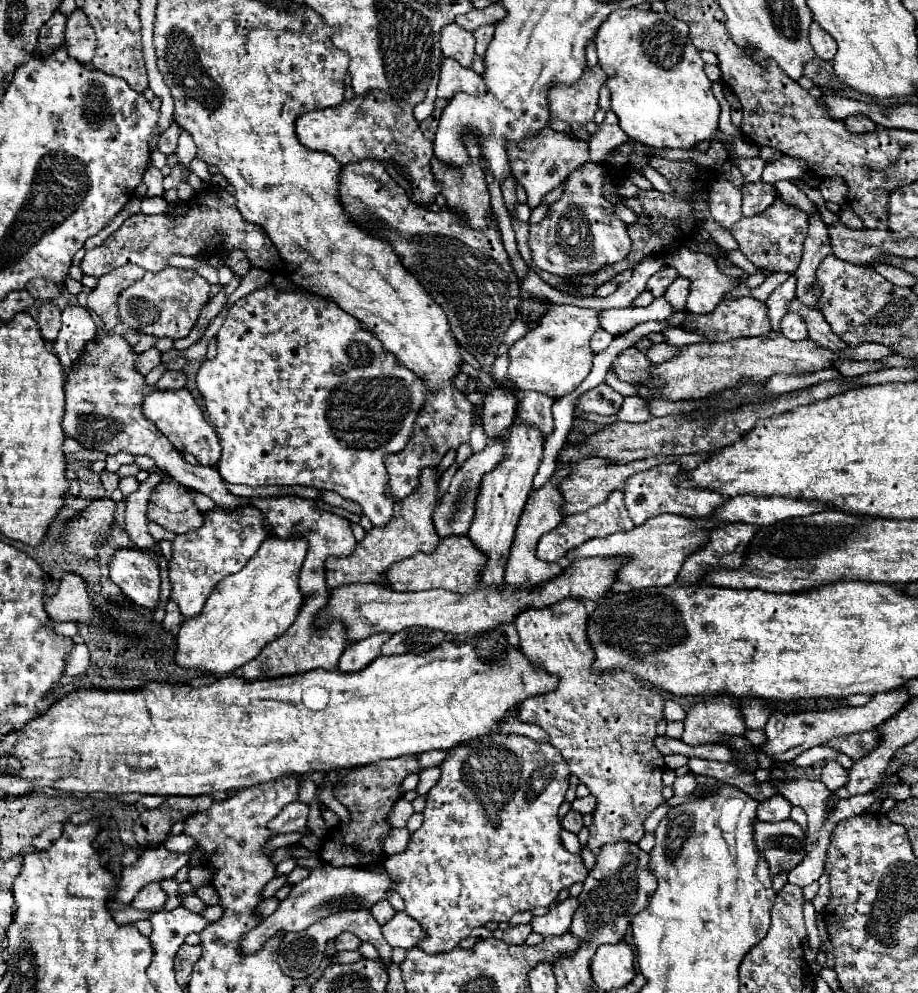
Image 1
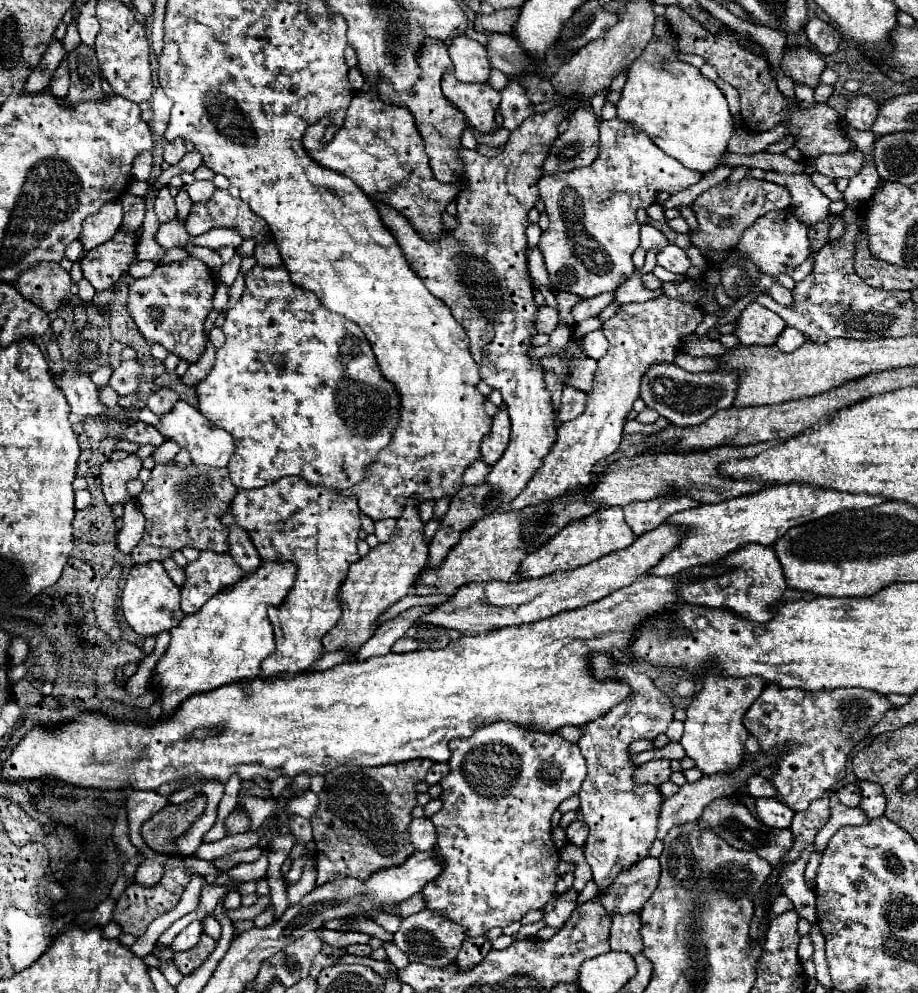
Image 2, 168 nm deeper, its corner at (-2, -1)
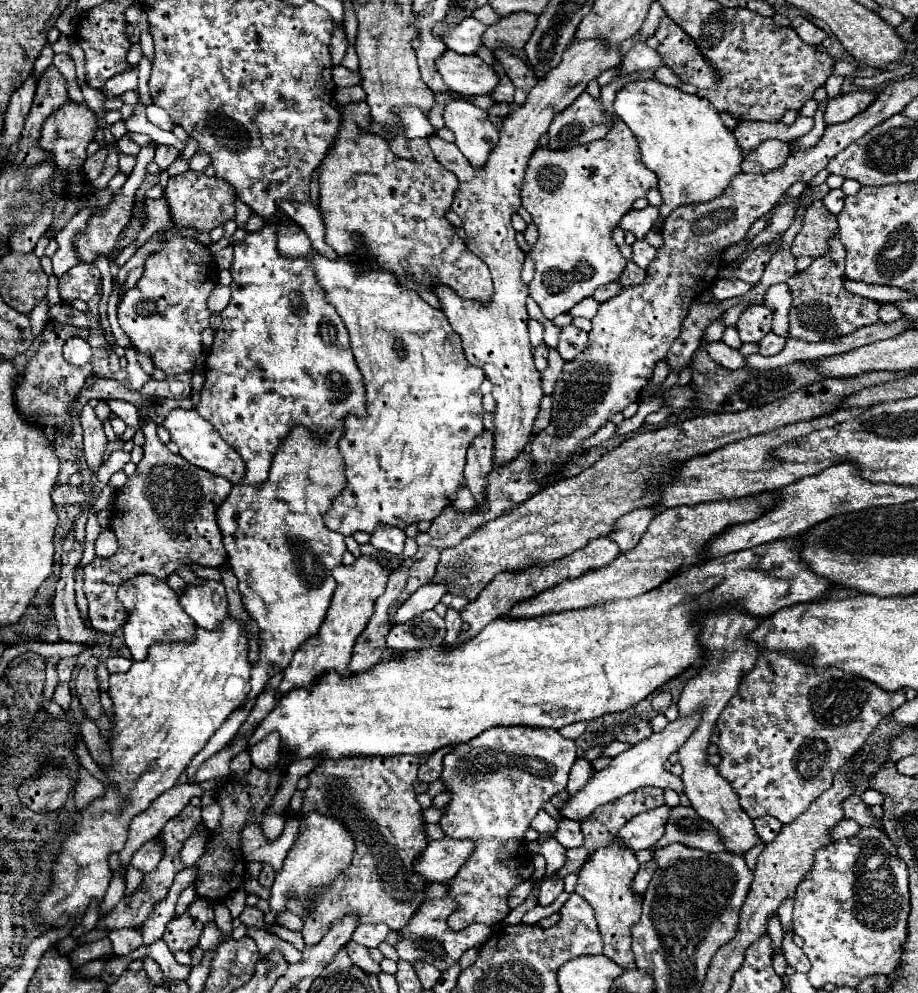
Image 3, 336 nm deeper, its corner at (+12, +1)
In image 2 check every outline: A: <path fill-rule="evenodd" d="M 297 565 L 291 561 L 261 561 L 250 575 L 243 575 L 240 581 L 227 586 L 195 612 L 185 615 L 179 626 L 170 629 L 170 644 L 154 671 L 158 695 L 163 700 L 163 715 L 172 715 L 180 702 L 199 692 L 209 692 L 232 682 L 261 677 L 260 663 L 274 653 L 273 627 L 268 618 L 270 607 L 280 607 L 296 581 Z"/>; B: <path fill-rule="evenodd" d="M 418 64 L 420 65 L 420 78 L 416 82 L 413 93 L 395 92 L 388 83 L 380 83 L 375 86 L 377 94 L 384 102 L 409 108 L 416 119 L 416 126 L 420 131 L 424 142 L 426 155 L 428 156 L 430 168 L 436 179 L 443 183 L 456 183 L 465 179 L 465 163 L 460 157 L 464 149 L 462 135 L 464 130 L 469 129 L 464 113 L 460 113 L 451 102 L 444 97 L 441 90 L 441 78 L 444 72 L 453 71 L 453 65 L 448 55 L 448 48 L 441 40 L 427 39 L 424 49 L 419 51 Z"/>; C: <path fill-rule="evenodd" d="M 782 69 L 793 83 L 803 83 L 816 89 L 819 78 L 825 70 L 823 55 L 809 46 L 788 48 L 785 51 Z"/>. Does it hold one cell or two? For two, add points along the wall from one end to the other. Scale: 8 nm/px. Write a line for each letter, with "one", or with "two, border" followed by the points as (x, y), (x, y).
A: one
B: one
C: one

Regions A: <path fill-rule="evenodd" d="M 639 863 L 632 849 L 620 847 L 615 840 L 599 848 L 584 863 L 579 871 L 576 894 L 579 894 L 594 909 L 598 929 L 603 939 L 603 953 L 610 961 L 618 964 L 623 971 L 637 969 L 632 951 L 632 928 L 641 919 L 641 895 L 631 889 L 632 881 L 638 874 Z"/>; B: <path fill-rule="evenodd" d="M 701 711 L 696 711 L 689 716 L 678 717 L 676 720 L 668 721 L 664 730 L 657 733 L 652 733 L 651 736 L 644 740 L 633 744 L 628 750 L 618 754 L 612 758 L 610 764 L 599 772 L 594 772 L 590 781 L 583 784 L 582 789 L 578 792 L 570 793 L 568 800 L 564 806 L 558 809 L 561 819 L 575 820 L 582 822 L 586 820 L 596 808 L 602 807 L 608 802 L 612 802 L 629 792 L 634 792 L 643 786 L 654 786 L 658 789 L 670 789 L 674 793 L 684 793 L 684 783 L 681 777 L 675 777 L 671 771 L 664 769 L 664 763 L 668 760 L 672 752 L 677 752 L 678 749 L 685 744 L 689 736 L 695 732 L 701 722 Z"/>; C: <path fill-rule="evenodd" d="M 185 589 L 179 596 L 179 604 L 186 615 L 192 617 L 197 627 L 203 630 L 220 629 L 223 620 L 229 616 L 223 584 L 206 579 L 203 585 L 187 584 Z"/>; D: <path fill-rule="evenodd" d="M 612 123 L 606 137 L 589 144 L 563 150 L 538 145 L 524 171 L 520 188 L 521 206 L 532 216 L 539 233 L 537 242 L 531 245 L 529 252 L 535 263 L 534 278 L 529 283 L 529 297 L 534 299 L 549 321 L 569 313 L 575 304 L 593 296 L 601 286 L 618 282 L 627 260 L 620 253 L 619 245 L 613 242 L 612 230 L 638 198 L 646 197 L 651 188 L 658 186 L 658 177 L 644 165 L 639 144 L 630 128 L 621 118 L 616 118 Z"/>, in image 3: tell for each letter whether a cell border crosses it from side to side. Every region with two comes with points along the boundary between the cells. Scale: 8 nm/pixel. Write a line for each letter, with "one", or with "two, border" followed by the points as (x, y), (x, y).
A: one
B: one
C: one
D: one

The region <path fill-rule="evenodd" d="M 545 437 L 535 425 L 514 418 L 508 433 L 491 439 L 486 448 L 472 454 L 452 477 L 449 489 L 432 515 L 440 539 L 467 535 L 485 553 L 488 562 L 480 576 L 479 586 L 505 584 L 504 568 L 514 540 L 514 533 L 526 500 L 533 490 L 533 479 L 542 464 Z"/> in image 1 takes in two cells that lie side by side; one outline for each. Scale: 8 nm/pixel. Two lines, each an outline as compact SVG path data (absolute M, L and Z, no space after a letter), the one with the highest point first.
M514 418L508 430L505 454L496 468L486 473L480 482L474 519L468 530L468 538L485 553L488 562L480 576L479 586L500 586L505 584L504 568L514 540L514 533L526 500L533 490L533 479L542 464L545 437L535 425L526 424L520 418Z
M505 434L501 438L491 439L486 448L482 451L472 454L470 458L460 466L456 474L452 477L449 489L446 494L443 495L441 503L437 504L437 507L432 515L434 528L440 539L455 535L467 535L470 529L472 519L474 519L476 498L480 489L480 482L482 477L486 476L486 473L496 468L498 463L502 462L505 454L506 440L509 438L509 434Z

